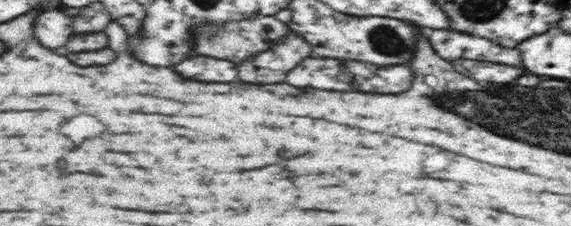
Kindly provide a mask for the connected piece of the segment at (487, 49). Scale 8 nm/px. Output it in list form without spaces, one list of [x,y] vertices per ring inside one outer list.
[[[430,29],[428,39],[434,51],[444,59],[476,59],[476,61],[490,61],[490,63],[504,63],[510,67],[524,67],[518,49],[500,47],[488,39],[464,35],[455,29]]]

